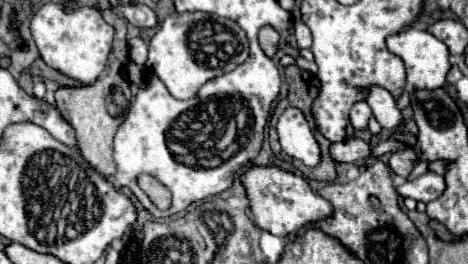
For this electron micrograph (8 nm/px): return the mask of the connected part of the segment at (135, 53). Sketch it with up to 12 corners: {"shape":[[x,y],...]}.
{"shape":[[141,37],[129,41],[131,61],[143,65],[147,43]]}

